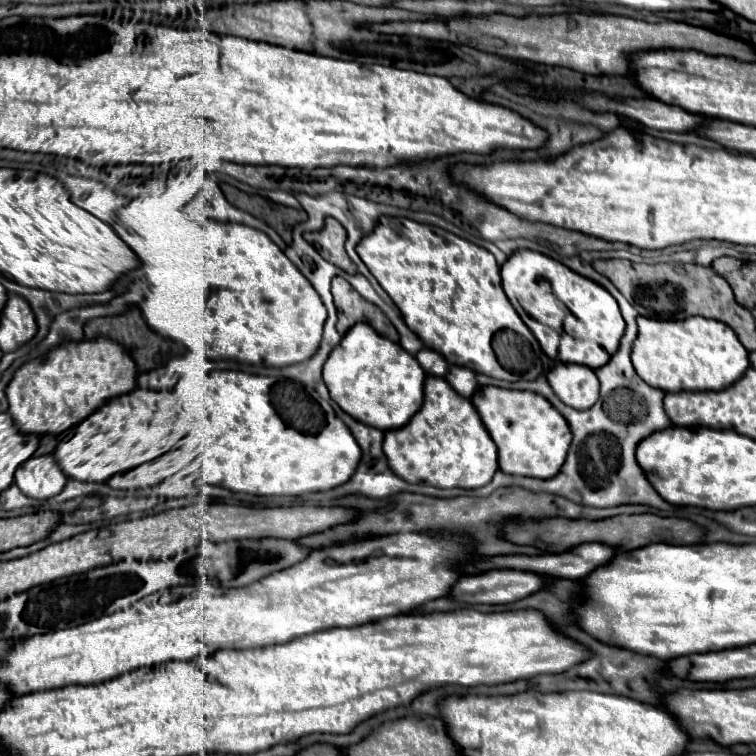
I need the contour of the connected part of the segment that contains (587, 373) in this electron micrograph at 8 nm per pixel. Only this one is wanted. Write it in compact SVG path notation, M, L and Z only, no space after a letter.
M556 364L548 372L556 396L574 410L588 410L598 400L598 378L594 370L580 364Z

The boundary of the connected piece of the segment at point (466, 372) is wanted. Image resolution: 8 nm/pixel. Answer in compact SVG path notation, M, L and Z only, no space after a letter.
M452 366L446 376L448 384L462 396L470 398L472 392L476 390L476 372L472 372L470 368L462 368L462 366Z

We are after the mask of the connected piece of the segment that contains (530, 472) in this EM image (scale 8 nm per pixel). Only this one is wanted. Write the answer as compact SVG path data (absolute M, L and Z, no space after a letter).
M480 386L474 392L472 402L498 446L498 462L502 472L530 478L552 478L558 474L566 460L572 432L564 416L544 396L528 390Z

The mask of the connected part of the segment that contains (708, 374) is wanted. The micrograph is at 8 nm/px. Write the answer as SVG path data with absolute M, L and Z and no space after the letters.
M690 316L686 320L638 318L638 338L634 340L632 364L638 376L664 392L678 390L722 390L738 380L748 368L748 352L736 332L724 322Z

